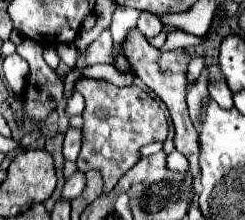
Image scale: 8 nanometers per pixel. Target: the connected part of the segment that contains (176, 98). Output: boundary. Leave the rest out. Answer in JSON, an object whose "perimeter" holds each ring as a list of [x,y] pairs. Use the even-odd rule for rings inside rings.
{"perimeter":[[[132,30],[128,36],[128,42],[124,44],[124,52],[130,60],[130,64],[136,70],[136,76],[166,104],[170,118],[174,122],[174,146],[178,152],[182,152],[188,162],[190,162],[190,172],[194,178],[198,178],[198,156],[200,156],[200,146],[198,146],[198,132],[188,116],[188,106],[186,106],[186,68],[190,62],[190,56],[184,50],[176,50],[176,52],[160,52],[156,48],[152,48],[146,38],[138,32]]]}

